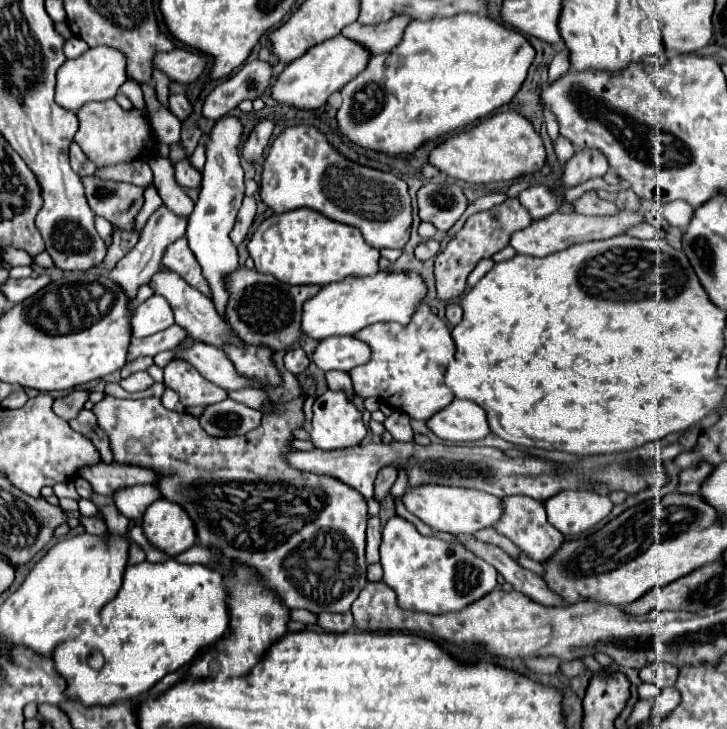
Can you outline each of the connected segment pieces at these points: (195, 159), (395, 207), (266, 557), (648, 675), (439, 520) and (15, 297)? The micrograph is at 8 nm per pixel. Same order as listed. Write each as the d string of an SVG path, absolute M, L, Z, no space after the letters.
M199 144L196 147L193 154L189 157L189 161L196 170L202 172L204 164L206 162L206 148L203 144Z
M290 126L270 146L262 170L262 200L274 212L312 208L358 228L374 248L404 248L412 228L408 184L390 172L358 166L340 156L312 126Z
M104 396L100 402L94 404L92 412L94 412L96 420L98 420L98 426L110 438L110 448L112 448L112 454L114 454L116 462L134 464L134 466L158 472L158 480L154 482L154 486L160 490L162 498L166 498L166 500L182 506L188 512L188 516L194 522L196 538L198 538L200 546L214 548L224 558L256 570L258 578L260 578L260 584L266 586L266 588L270 588L274 594L278 594L280 600L282 600L282 604L288 606L288 608L306 608L306 610L310 610L314 614L318 614L320 610L342 612L342 610L350 610L352 602L358 598L360 590L366 584L366 558L364 558L364 544L366 544L364 538L366 536L364 536L364 532L366 532L366 520L368 520L368 506L366 506L366 498L358 490L354 490L352 486L340 482L338 478L332 478L332 476L326 476L326 474L302 472L302 470L296 470L296 468L292 468L288 464L286 454L292 450L290 442L294 440L294 432L300 430L304 426L304 420L306 420L302 406L304 406L304 396L298 396L298 398L288 400L288 402L270 402L268 404L270 410L262 412L262 422L260 422L258 428L250 430L244 436L224 436L224 438L214 438L214 436L206 434L204 428L200 426L200 422L198 422L198 418L192 416L192 414L188 414L188 412L166 410L162 406L160 398L138 398L138 400L132 400L132 398Z
M654 662L652 666L646 666L644 670L640 670L642 682L650 682L650 684L658 686L660 690L674 686L678 680L678 674L680 674L680 670L676 666L668 666L662 662L658 662L658 664Z
M416 486L404 494L404 506L416 514L422 522L426 522L430 528L440 532L462 532L462 534L474 534L482 528L492 526L502 518L504 506L502 500L484 494L480 490L468 490L468 488L456 488L456 486Z
M38 276L38 278L22 278L22 280L14 280L10 278L6 282L6 286L2 286L2 292L6 294L6 298L14 304L24 302L24 298L30 298L32 294L36 294L40 288L44 288L46 284L50 284L52 278L50 276Z

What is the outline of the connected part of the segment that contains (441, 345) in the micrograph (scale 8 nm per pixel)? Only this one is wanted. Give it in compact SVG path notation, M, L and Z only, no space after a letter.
M426 302L416 308L410 324L380 322L356 332L360 340L370 344L372 358L364 366L350 370L354 392L368 398L376 396L394 410L406 412L414 420L428 420L454 400L452 390L444 384L444 372L454 358L456 344L446 322L442 322Z

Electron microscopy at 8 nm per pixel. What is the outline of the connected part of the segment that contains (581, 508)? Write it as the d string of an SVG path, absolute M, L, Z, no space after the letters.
M562 490L544 502L548 522L564 536L578 536L588 532L594 524L606 518L612 502L590 490Z

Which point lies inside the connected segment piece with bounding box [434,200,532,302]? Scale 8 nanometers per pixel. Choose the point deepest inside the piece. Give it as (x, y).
(485, 233)

